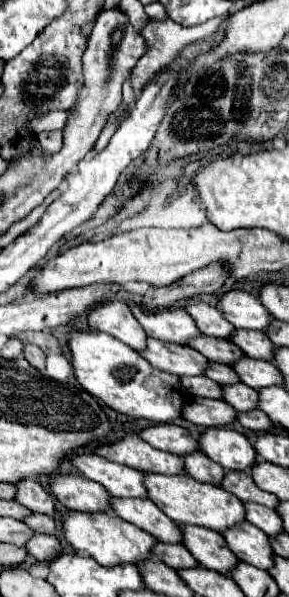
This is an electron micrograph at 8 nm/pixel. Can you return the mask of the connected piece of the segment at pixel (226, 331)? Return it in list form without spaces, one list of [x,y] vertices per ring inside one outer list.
[[[191,303],[185,307],[185,311],[199,323],[203,335],[229,339],[235,331],[235,327],[223,317],[223,313],[207,303]]]

